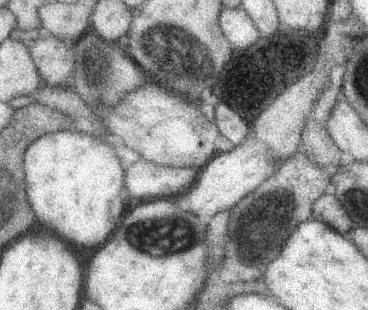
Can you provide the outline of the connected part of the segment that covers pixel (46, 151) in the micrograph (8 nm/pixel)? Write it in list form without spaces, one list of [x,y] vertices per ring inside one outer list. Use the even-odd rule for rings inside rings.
[[[79,130],[47,134],[33,142],[27,150],[25,168],[29,186],[27,196],[43,226],[51,228],[55,234],[61,234],[61,238],[73,242],[73,246],[77,248],[103,248],[113,238],[113,232],[121,224],[125,212],[121,196],[121,190],[125,186],[125,168],[121,156],[111,144],[97,140],[95,136],[83,134]]]

